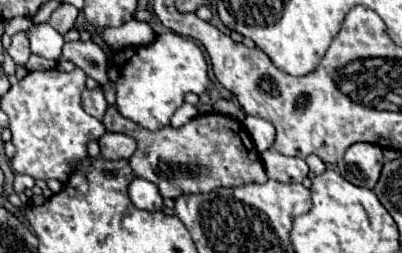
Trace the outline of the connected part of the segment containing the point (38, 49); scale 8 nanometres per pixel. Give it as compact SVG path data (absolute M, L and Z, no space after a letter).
M40 23L40 25L32 25L28 29L28 43L30 43L30 51L34 55L40 55L44 59L58 59L64 39L48 23Z

